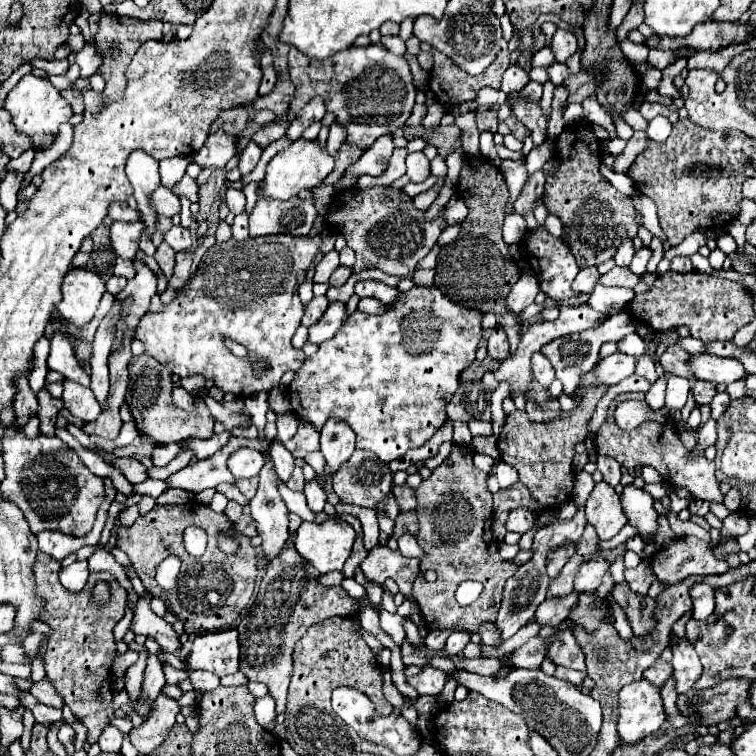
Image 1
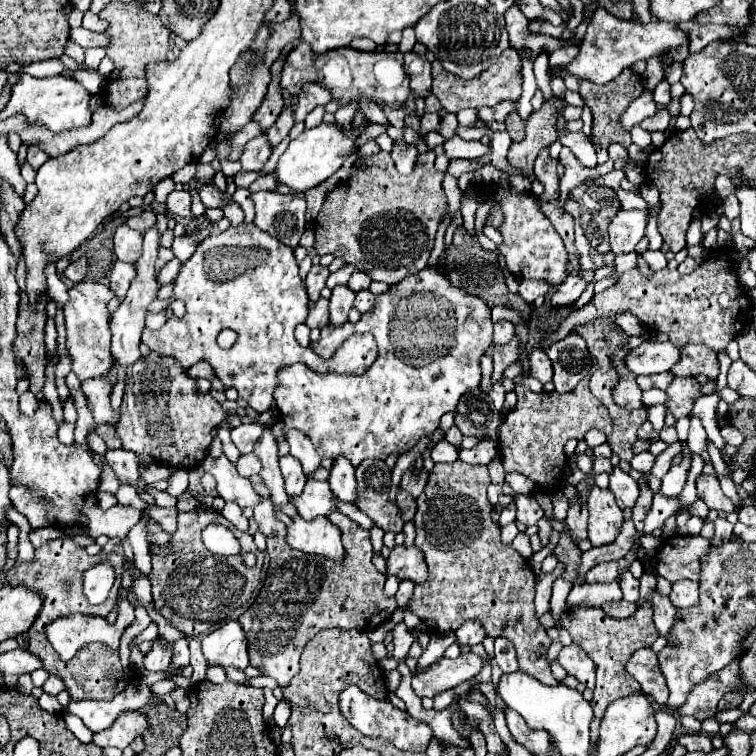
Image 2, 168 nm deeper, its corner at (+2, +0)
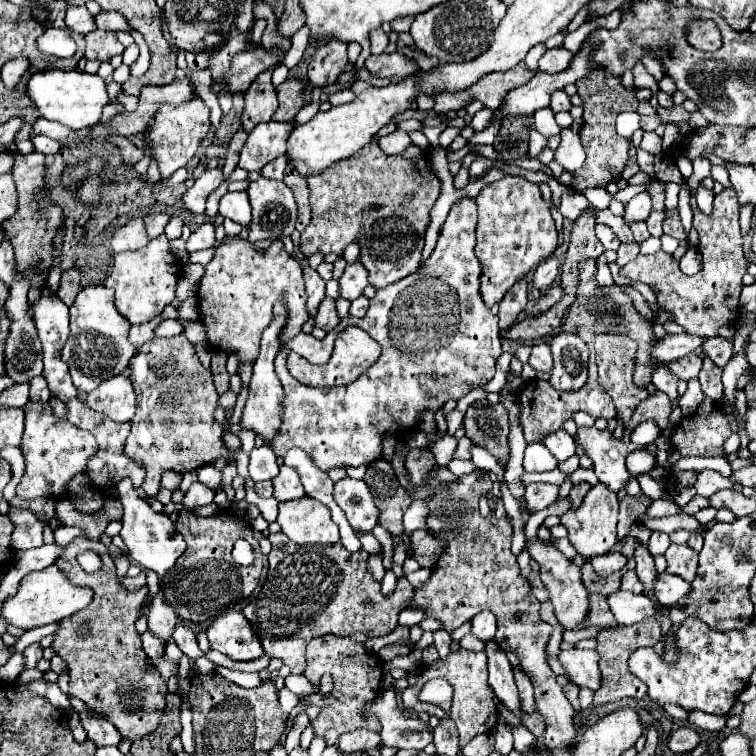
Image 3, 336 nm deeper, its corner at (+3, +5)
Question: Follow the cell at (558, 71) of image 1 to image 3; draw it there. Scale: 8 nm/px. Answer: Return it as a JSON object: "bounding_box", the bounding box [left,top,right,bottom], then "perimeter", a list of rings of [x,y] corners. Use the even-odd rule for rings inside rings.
{"bounding_box":[550,91,572,113],"perimeter":[[[556,91],[556,93],[552,93],[550,109],[552,109],[554,113],[558,113],[558,111],[570,111],[570,107],[572,107],[570,97],[568,97],[564,91]]]}

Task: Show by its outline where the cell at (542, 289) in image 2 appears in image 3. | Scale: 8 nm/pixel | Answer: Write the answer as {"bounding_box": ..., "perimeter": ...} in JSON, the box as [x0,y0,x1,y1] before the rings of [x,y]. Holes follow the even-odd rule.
{"bounding_box":[532,257,560,291],"perimeter":[[[550,257],[548,261],[544,261],[544,265],[538,265],[536,271],[534,271],[534,279],[532,279],[532,285],[540,291],[546,291],[554,285],[556,277],[560,273],[560,263],[556,257]]]}

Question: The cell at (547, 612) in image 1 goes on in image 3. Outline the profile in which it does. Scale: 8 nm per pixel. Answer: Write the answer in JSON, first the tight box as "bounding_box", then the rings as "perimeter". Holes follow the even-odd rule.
{"bounding_box":[608,591,658,625],"perimeter":[[[616,591],[608,597],[610,611],[616,615],[618,625],[634,625],[644,619],[656,619],[658,605],[646,595],[634,595],[628,591]]]}

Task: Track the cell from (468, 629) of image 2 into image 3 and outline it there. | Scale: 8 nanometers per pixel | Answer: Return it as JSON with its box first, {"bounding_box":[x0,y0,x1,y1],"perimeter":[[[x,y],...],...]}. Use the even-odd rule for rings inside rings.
{"bounding_box":[472,611,496,641],"perimeter":[[[482,611],[472,619],[472,633],[482,639],[482,641],[490,641],[496,633],[496,617],[492,611]]]}

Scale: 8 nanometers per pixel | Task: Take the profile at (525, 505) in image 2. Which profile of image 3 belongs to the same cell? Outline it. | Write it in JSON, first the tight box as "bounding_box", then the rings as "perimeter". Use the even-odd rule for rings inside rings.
{"bounding_box":[526,483,558,511],"perimeter":[[[532,483],[526,487],[526,501],[530,505],[532,511],[540,511],[546,509],[548,505],[552,505],[558,499],[558,485],[548,485],[548,483]]]}

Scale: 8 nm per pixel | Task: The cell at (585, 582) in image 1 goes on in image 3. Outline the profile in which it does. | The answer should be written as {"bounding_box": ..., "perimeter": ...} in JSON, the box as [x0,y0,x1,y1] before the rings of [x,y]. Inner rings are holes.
{"bounding_box":[590,553,628,577],"perimeter":[[[606,553],[600,557],[592,557],[590,563],[598,575],[606,577],[606,575],[622,569],[628,563],[628,559],[622,553]]]}

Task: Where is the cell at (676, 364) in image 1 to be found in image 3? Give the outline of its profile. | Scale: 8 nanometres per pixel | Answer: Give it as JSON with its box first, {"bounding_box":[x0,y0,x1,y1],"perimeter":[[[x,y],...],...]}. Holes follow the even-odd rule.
{"bounding_box":[704,335,734,367],"perimeter":[[[718,335],[704,343],[704,351],[718,367],[724,367],[730,361],[730,357],[734,355],[734,341]]]}

